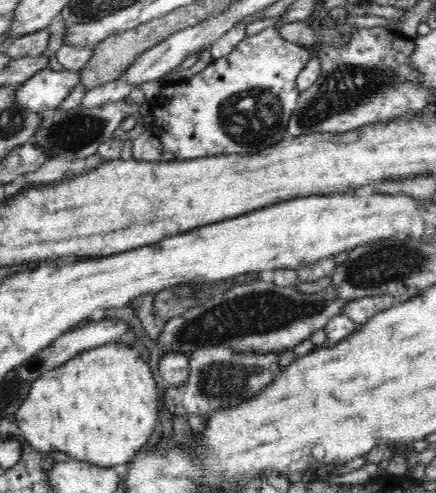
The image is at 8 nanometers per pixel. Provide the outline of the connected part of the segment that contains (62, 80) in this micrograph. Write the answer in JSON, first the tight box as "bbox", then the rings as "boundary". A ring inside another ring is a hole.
{"bbox":[15,68,81,112],"boundary":[[[44,68],[15,88],[15,101],[30,112],[56,109],[74,86],[80,84],[81,70],[52,71]]]}

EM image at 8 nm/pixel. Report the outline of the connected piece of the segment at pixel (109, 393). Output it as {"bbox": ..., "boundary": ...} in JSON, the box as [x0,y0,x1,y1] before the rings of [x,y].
{"bbox":[14,342,158,469],"boundary":[[[110,342],[108,344],[100,345],[73,356],[66,364],[62,364],[60,368],[54,368],[54,370],[48,370],[46,374],[42,374],[32,386],[30,386],[30,392],[26,399],[18,406],[15,412],[14,422],[21,430],[21,436],[28,441],[28,444],[40,452],[66,452],[65,458],[76,459],[85,463],[98,464],[101,467],[113,467],[120,469],[124,464],[128,464],[132,460],[133,456],[140,451],[140,448],[146,445],[150,434],[154,431],[156,422],[158,422],[158,390],[156,389],[156,381],[152,375],[152,370],[148,366],[148,359],[144,355],[135,352],[132,346],[125,345],[122,342]]]}

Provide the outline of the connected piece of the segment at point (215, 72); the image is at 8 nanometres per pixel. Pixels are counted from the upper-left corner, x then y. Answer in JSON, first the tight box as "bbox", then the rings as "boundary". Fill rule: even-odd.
{"bbox":[146,27,309,160],"boundary":[[[268,27],[261,30],[253,36],[244,37],[228,54],[222,58],[213,59],[202,71],[194,74],[187,80],[178,83],[169,84],[164,83],[158,89],[158,95],[155,96],[149,103],[146,104],[146,112],[152,116],[152,124],[150,127],[151,132],[159,139],[162,144],[163,150],[171,152],[174,159],[182,160],[196,160],[200,158],[208,158],[210,156],[230,156],[232,154],[252,154],[252,152],[260,152],[264,148],[270,148],[278,144],[284,138],[284,132],[287,132],[289,120],[292,116],[293,110],[297,105],[297,98],[299,97],[298,89],[296,89],[296,80],[302,69],[309,61],[308,49],[306,45],[296,44],[288,40],[284,40],[281,34],[277,31],[276,27]]]}

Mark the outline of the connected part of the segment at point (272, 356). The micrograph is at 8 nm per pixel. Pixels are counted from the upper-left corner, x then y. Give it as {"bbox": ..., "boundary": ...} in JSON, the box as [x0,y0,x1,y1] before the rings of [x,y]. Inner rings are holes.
{"bbox":[163,346,279,420],"boundary":[[[221,346],[200,348],[192,352],[188,380],[180,388],[166,386],[163,402],[171,414],[171,420],[174,415],[187,419],[192,414],[208,416],[216,408],[236,406],[242,400],[246,400],[246,396],[250,398],[256,396],[264,386],[272,382],[274,376],[278,376],[279,355],[279,353],[234,352],[233,348]],[[254,368],[260,368],[260,372],[254,373]]]}

